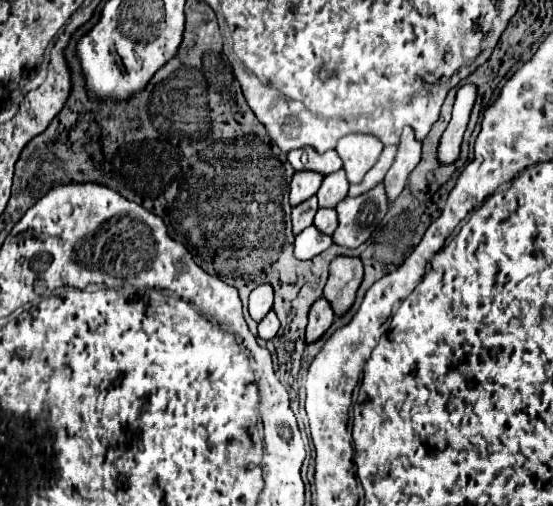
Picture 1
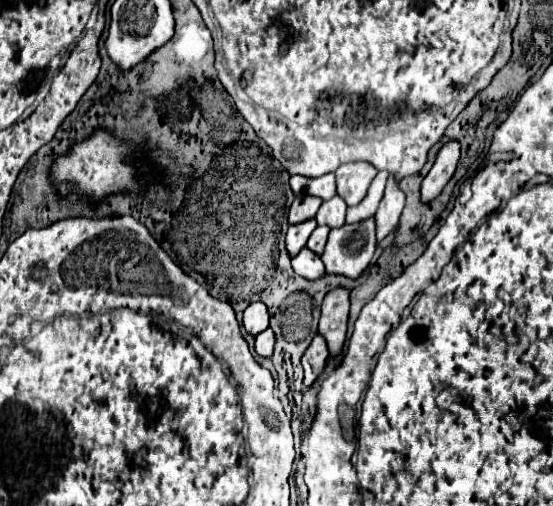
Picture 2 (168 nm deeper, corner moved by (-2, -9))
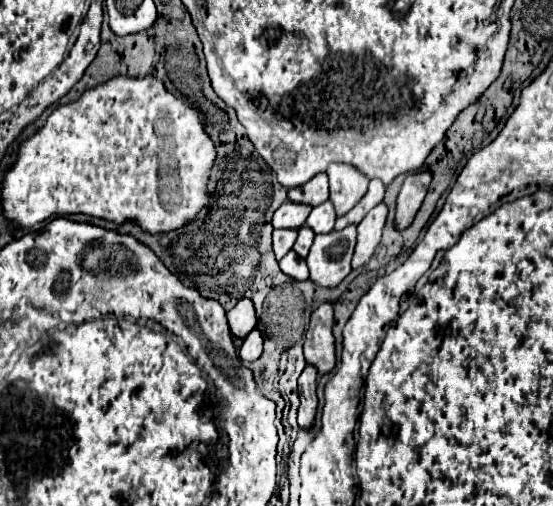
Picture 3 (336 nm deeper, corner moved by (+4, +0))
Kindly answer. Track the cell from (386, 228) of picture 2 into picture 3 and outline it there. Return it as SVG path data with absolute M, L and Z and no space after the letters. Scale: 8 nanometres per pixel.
M377 204L357 226L357 248L353 256L353 268L363 266L369 262L373 250L381 240L381 232L387 220L387 204Z

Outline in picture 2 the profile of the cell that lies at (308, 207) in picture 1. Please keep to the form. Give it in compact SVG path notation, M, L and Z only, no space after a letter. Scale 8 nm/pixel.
M309 219L307 223L299 223L295 227L289 227L287 229L287 235L285 235L285 247L287 247L287 253L291 257L295 257L307 243L311 231L317 227L315 219Z

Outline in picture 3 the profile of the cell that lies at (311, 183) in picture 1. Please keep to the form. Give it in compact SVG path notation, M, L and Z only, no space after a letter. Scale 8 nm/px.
M283 202L273 214L273 228L301 228L311 212L311 206L297 206L297 202Z

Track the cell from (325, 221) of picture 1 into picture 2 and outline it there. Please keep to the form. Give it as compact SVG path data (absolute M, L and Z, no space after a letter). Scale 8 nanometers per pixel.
M317 227L311 233L309 241L307 241L307 249L313 251L313 253L317 253L317 255L321 255L323 247L325 247L325 241L327 241L327 235L329 235L329 227Z

